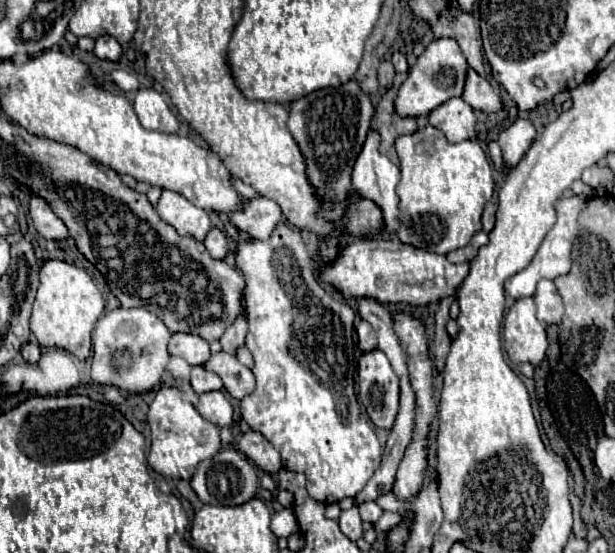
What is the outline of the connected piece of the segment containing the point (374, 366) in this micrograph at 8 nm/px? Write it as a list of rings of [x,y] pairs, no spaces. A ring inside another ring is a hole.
[[[380,348],[364,352],[358,360],[358,396],[378,428],[392,428],[398,414],[398,376]]]

